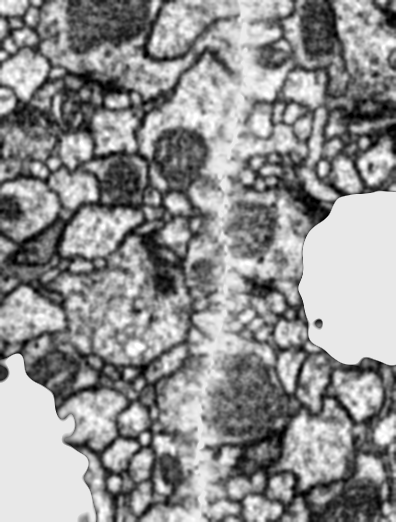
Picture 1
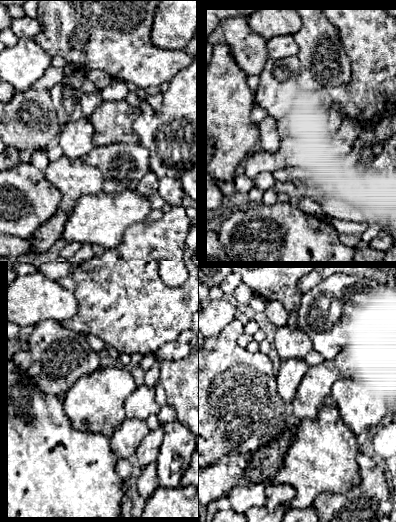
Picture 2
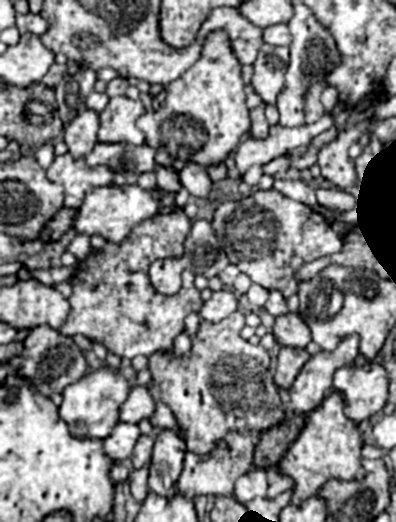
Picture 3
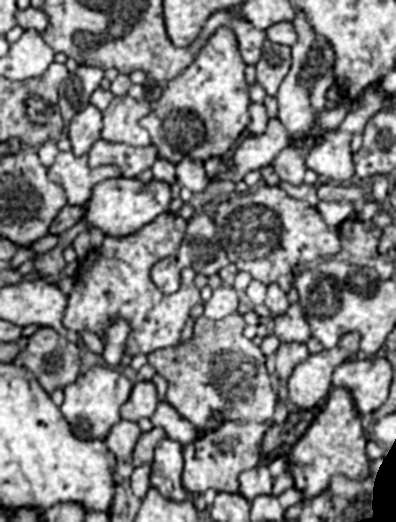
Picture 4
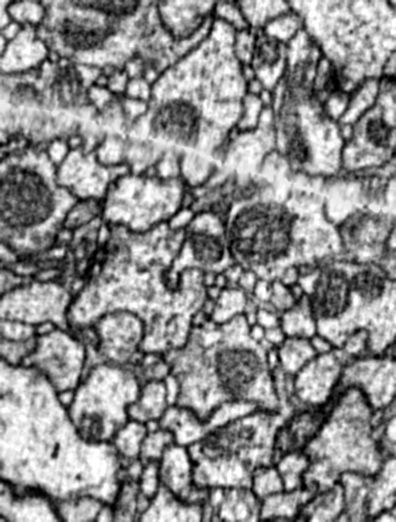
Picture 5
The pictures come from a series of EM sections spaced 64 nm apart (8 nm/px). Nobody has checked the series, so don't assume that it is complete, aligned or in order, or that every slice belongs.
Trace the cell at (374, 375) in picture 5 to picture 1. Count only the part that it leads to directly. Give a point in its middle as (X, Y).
(360, 392)

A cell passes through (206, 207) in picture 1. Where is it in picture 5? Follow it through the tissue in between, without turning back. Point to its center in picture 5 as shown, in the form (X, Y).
(196, 170)

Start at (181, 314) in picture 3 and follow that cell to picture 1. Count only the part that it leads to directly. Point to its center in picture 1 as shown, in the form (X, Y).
(118, 313)

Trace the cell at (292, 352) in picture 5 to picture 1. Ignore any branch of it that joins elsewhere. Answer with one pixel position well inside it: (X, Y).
(290, 361)

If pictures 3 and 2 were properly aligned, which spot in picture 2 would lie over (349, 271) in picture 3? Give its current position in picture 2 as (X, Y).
(350, 277)

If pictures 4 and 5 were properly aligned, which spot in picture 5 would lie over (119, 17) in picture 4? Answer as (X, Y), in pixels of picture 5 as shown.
(112, 15)

